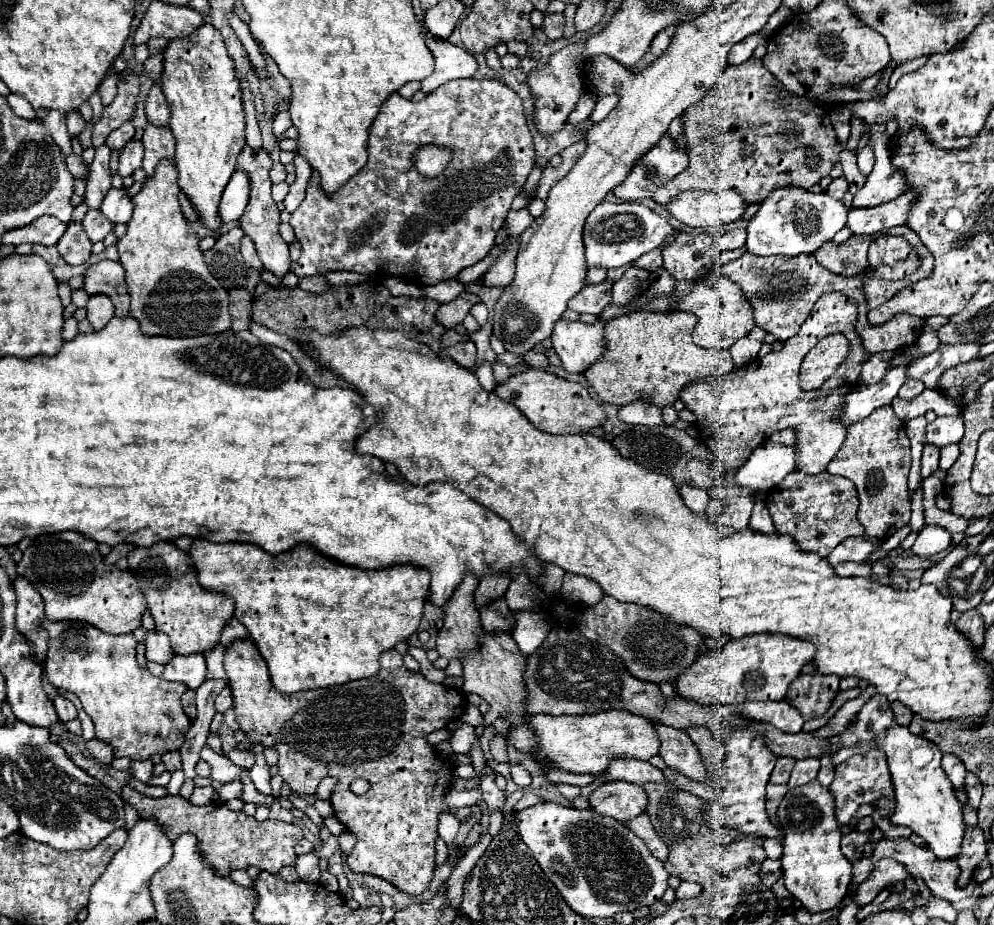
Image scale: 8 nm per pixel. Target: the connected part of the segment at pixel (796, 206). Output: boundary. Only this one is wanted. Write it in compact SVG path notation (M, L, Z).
M802 188L774 190L762 204L756 216L748 222L746 250L758 256L786 254L798 256L802 252L814 254L822 244L830 242L838 230L846 226L848 210L844 204L828 194L812 194Z

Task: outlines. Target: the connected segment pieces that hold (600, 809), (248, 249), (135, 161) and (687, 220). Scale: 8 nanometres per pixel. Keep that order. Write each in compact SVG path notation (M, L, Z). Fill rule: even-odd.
M614 780L598 786L590 796L590 804L602 816L628 822L630 818L636 818L638 814L646 812L648 796L646 790L638 784Z
M248 236L242 238L242 256L244 256L244 260L246 260L252 268L262 270L262 262L260 262L260 258L258 258L258 252L256 252L256 248L254 248L254 242L252 242Z
M130 140L130 144L122 150L120 154L120 166L118 166L118 174L120 176L132 176L134 170L142 168L142 156L144 156L144 148L138 140Z
M734 190L726 192L682 192L668 204L668 212L686 226L708 228L736 222L746 212L746 202Z

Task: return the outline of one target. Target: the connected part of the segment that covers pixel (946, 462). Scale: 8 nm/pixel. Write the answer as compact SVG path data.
M957 444L945 446L940 450L939 468L947 471L955 463L959 456L959 447Z

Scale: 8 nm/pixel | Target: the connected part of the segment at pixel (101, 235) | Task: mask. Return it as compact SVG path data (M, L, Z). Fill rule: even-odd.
M88 210L82 220L82 226L92 242L104 240L106 234L114 230L114 224L110 224L110 220L106 220L106 216L102 216L100 210Z

